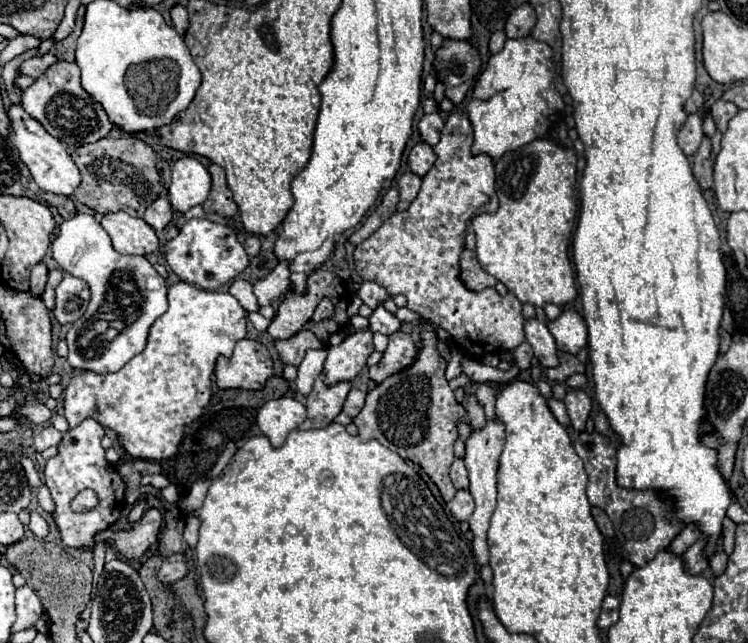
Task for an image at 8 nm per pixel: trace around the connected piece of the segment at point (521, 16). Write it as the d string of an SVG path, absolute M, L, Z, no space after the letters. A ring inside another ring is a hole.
M523 4L511 12L505 24L507 38L525 38L535 26L535 10L529 4Z

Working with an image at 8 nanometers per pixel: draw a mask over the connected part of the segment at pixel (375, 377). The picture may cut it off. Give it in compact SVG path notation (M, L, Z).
M401 330L393 332L389 336L389 346L383 352L381 362L369 368L369 378L379 384L387 376L391 376L391 374L403 370L405 366L409 366L415 360L415 356L417 356L417 346L411 340L411 336L401 332Z

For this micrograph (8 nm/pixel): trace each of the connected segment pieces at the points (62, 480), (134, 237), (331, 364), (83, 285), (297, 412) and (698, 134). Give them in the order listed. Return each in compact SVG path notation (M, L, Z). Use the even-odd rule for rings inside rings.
M85 418L77 428L65 432L63 440L59 442L59 454L51 460L47 460L45 466L45 484L51 490L51 496L57 504L55 510L55 522L59 526L61 538L67 546L71 548L87 548L91 550L93 536L105 528L109 528L117 518L123 508L123 480L117 474L117 470L105 460L105 450L101 446L101 438L105 436L105 428L95 420L95 418ZM85 488L91 488L99 502L93 510L87 512L87 516L75 516L71 510L71 500Z
M127 212L105 214L101 226L111 236L113 248L119 254L147 256L155 252L159 246L159 238L155 230L143 218L133 218Z
M363 328L347 336L339 346L333 346L325 360L325 382L337 384L343 380L353 380L373 352L371 340L371 328Z
M65 274L61 284L55 288L55 310L53 316L59 324L71 324L83 316L89 304L89 286L87 282Z
M291 396L269 400L257 412L257 424L273 446L281 446L287 434L293 428L299 428L303 420L305 420L305 406Z
M691 114L683 128L679 130L679 146L687 156L693 156L703 138L703 120L697 114Z

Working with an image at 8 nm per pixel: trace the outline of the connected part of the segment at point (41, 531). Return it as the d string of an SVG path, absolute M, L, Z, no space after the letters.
M31 512L29 530L31 530L31 534L37 536L37 538L45 538L45 536L49 534L49 526L47 526L47 522L45 522L37 512Z

